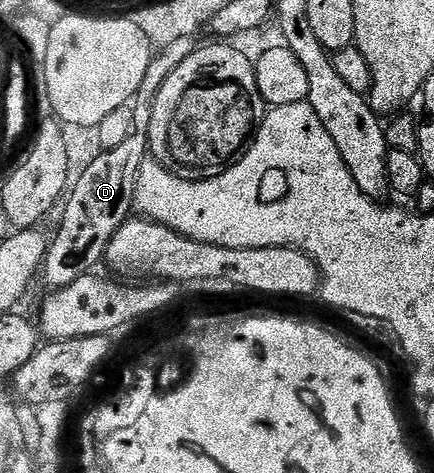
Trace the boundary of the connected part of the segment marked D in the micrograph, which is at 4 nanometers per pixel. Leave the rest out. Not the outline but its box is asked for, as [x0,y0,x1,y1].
[40,40,184,290]

